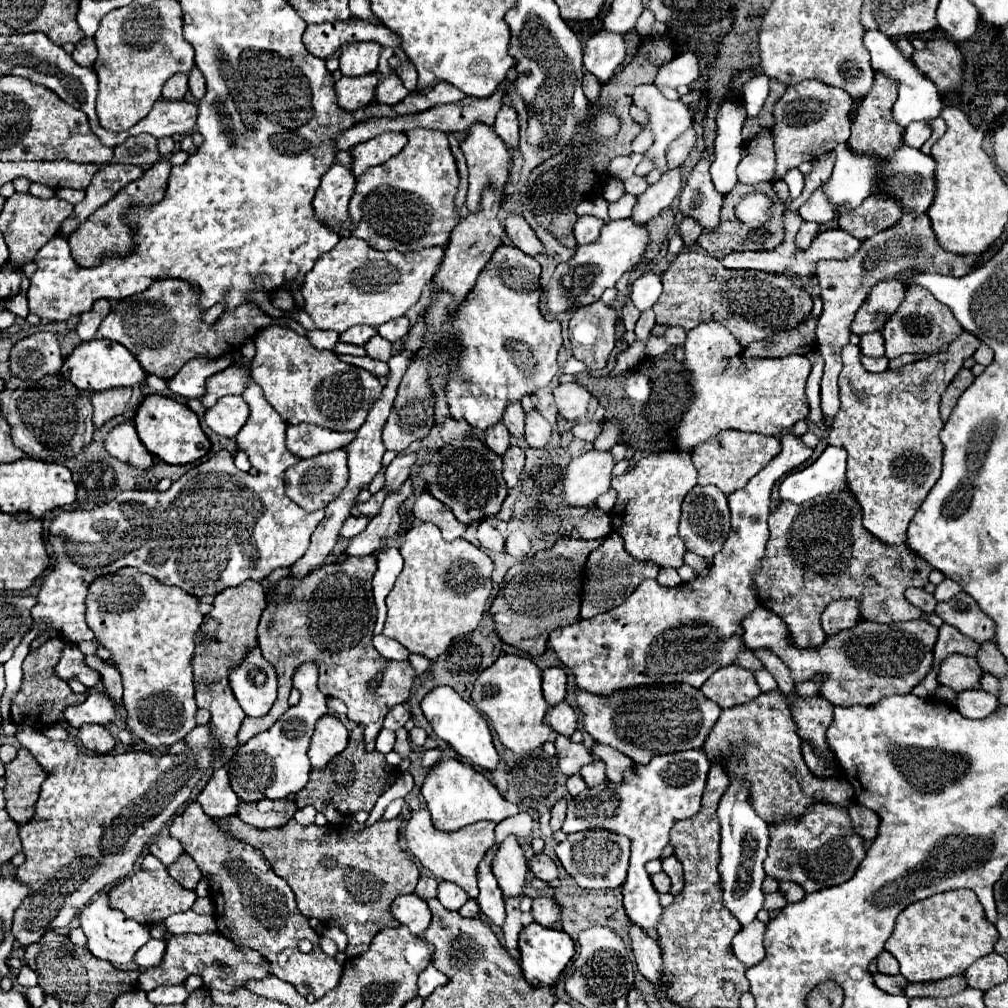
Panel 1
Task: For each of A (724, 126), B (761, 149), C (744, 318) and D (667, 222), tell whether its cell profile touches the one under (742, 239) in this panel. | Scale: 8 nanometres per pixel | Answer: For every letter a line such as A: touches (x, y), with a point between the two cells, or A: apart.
A: touches (732, 189)
B: touches (756, 183)
C: touches (708, 252)
D: apart

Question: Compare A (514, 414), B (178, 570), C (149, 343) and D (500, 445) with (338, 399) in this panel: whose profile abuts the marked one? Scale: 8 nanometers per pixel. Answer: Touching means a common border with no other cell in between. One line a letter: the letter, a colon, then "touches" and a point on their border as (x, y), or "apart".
A: apart
B: touches (269, 402)
C: touches (262, 329)
D: apart

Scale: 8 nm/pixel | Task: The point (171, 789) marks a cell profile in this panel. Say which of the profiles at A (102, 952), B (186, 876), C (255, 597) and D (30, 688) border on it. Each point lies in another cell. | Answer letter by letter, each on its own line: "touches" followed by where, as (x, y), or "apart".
A: touches (90, 902)
B: apart
C: touches (213, 735)
D: touches (30, 727)

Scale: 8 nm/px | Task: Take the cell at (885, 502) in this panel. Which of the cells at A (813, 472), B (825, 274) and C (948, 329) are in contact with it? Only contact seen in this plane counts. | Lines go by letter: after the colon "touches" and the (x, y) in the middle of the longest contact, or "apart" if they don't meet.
A: touches (846, 464)
B: touches (838, 380)
C: touches (948, 345)

